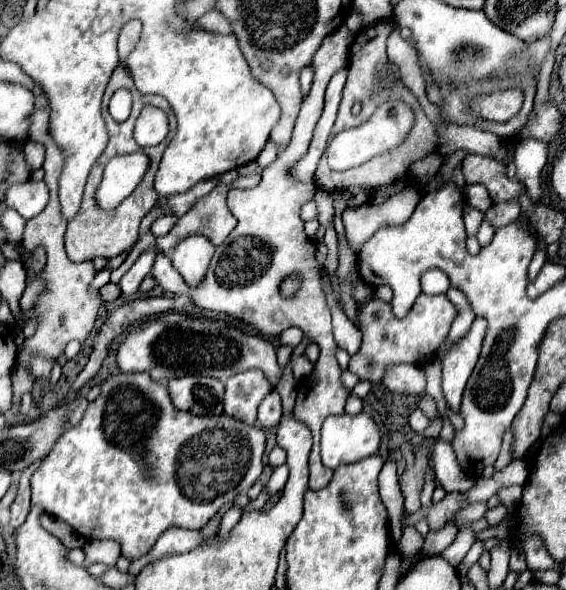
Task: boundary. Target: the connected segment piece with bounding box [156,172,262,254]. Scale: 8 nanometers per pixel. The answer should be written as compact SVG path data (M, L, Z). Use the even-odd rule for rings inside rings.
M256 172L256 174L252 174L252 176L238 176L230 186L228 186L228 184L222 184L222 182L216 184L216 188L214 188L208 196L200 198L184 216L178 218L178 222L174 224L174 228L172 228L166 236L156 238L158 250L162 250L164 254L170 254L170 250L176 246L176 242L180 242L182 238L186 238L186 236L190 236L190 234L204 234L204 236L208 236L210 242L214 242L216 246L222 244L222 242L228 238L228 234L234 230L234 226L236 226L236 218L232 216L232 212L230 212L228 206L226 206L226 194L228 194L228 190L230 190L230 188L254 188L254 186L260 182L260 178L262 178L260 172Z

